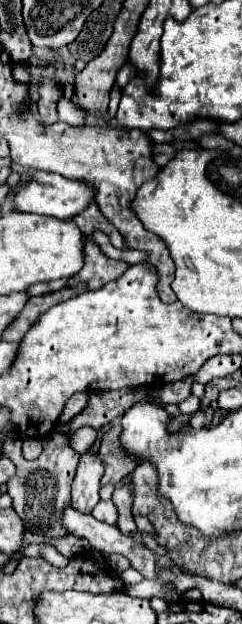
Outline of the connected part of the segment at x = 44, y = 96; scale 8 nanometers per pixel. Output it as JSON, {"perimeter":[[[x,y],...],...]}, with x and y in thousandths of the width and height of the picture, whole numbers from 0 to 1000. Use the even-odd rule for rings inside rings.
{"perimeter":[[[178,128],[161,141],[161,183],[178,189],[178,199],[236,196],[236,160],[252,157],[252,147],[236,144],[227,128]]]}

